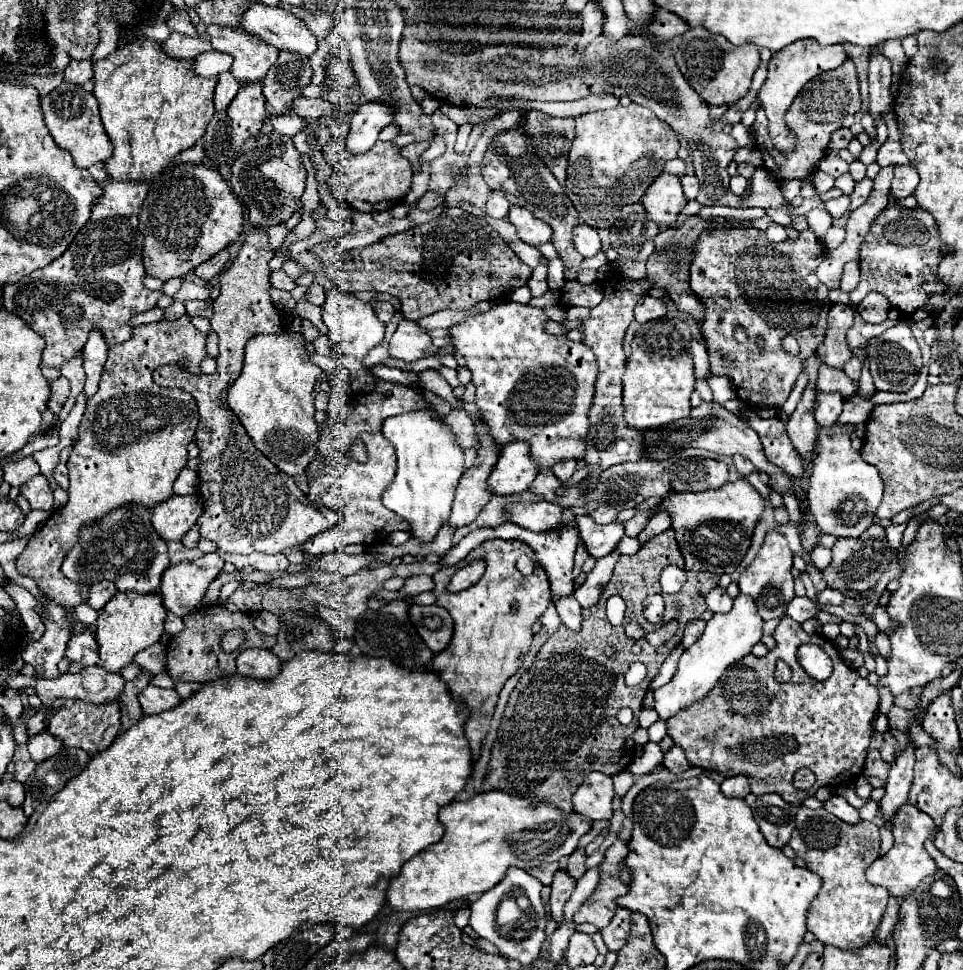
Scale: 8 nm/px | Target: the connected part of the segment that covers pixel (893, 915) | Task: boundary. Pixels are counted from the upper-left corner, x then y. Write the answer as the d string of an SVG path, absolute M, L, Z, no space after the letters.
M890 897L888 901L888 907L886 907L886 913L882 917L882 923L876 931L876 939L874 941L880 941L880 943L888 943L888 937L892 935L896 923L898 923L898 907L900 907L900 901L896 897Z

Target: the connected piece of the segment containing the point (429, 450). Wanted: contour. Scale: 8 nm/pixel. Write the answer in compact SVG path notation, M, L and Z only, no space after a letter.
M432 407L388 417L382 425L382 435L396 447L398 455L396 479L384 491L382 503L390 511L404 517L412 525L412 535L422 541L432 541L438 529L446 523L452 495L464 469L464 453L456 437L444 433L434 439L434 431L452 429Z

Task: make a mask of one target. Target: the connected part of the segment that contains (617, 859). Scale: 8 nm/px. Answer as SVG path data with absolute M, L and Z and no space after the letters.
M617 838L614 845L606 851L606 857L600 865L600 883L596 887L596 891L592 893L592 897L578 909L578 913L574 915L574 923L592 923L598 929L604 929L610 919L614 917L618 905L616 899L620 895L628 893L628 887L624 883L620 883L620 879L616 879L616 871L618 865L626 859L628 855L628 847L626 841Z

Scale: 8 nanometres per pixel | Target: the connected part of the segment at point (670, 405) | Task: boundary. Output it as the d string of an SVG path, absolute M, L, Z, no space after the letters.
M680 317L648 321L636 331L632 341L632 355L628 357L626 373L622 375L624 419L630 429L650 431L690 413L690 395L696 381L690 343L690 327Z

